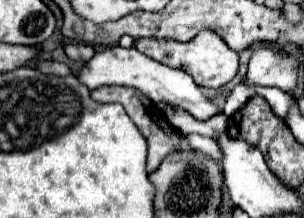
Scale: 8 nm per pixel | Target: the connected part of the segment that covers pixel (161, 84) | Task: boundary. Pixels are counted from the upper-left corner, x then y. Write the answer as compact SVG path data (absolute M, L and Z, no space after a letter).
M121 46L105 48L97 52L87 64L83 64L77 78L89 90L95 90L101 86L113 86L113 84L131 86L135 90L141 90L155 104L165 102L165 104L177 104L185 108L197 120L207 120L209 116L217 114L217 108L201 94L199 86L193 82L193 78L185 70L165 66L163 62L155 62L153 58L147 58L145 54L141 54L137 48L121 48Z

